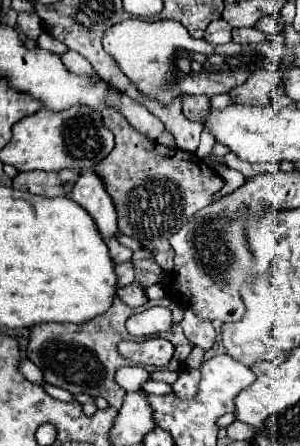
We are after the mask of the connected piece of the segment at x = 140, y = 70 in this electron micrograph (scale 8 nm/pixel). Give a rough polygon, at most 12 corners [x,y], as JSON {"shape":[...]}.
{"shape":[[130,18],[104,50],[144,96],[226,94],[278,64],[284,38],[212,46]]}

